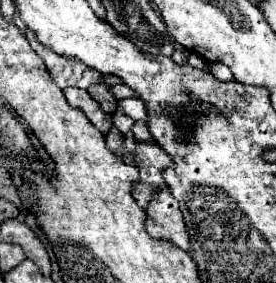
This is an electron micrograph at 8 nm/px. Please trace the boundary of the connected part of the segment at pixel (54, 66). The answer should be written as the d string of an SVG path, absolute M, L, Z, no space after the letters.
M26 27L26 37L28 37L32 49L46 61L48 69L54 73L54 77L60 85L90 87L90 85L102 83L100 71L90 71L90 67L86 67L84 63L78 63L78 59L66 59L62 55L54 55L54 51L50 51L50 47L46 47L46 45L38 43L38 39L34 39L34 33L28 27Z

